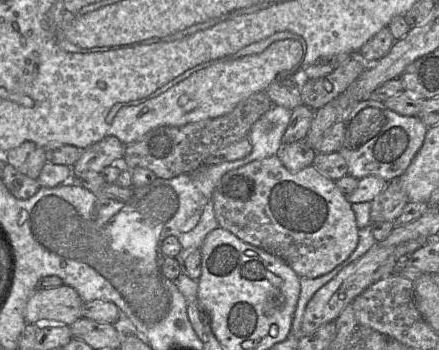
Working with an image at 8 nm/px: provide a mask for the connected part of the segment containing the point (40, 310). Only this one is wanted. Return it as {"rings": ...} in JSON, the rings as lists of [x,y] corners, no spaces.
{"rings":[[[62,285],[55,288],[37,288],[25,308],[27,324],[59,322],[71,326],[82,318],[84,301],[77,291]]]}

